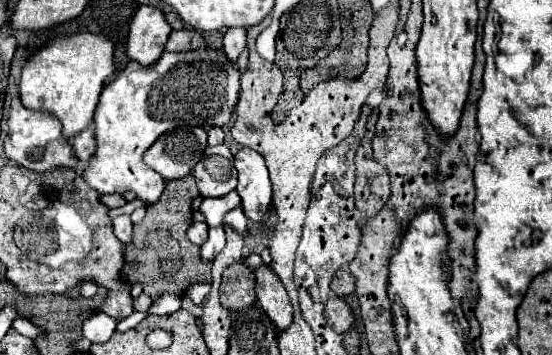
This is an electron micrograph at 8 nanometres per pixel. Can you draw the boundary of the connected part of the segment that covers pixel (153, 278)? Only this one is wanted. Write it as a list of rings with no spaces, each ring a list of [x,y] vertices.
[[[192,175],[180,181],[168,181],[160,201],[148,205],[142,223],[134,225],[132,241],[122,249],[124,265],[120,273],[124,275],[124,281],[128,287],[142,285],[142,291],[150,295],[152,301],[158,301],[164,293],[182,297],[190,285],[210,283],[210,265],[200,261],[200,247],[192,245],[186,237],[186,229],[192,223],[190,201],[194,197],[198,197],[198,189]]]

